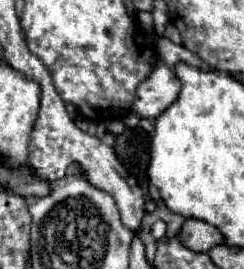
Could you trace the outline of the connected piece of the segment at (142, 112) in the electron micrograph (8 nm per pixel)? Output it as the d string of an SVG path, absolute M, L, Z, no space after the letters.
M158 61L150 77L138 85L132 111L142 119L156 119L176 101L178 93L180 81L174 77L174 71L164 61Z

